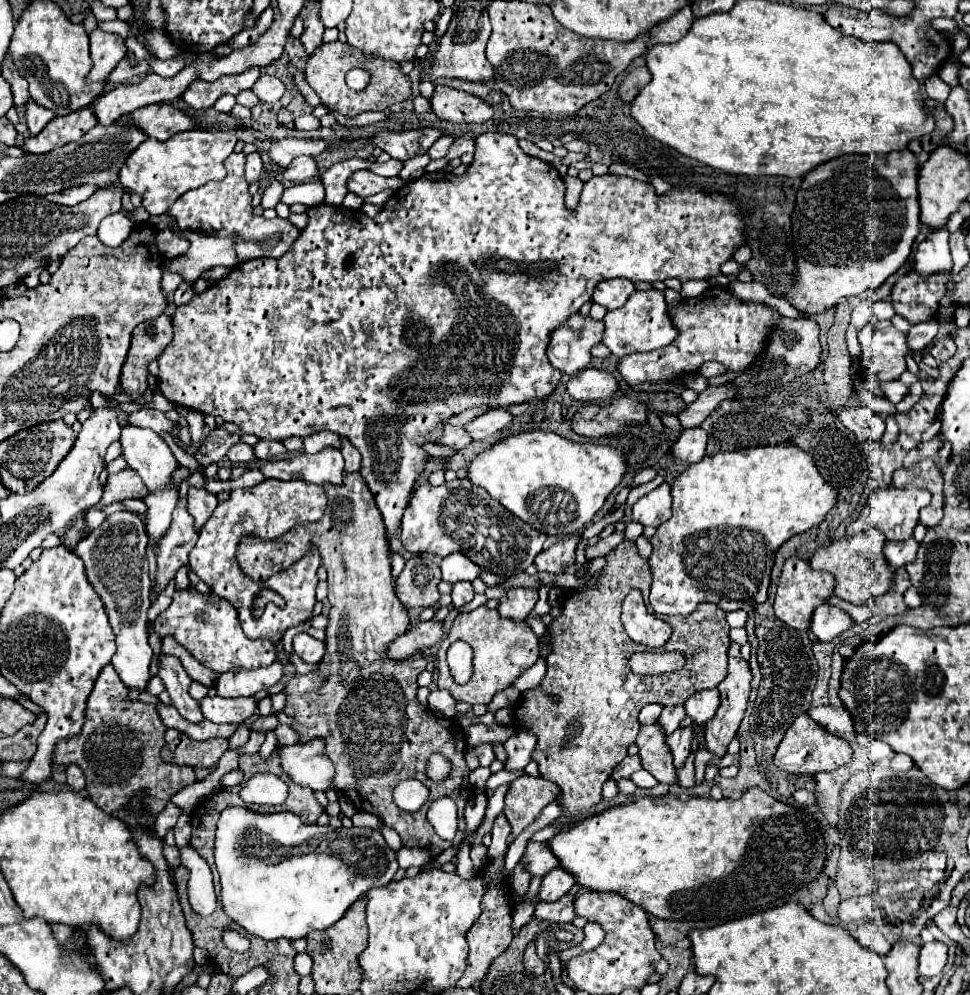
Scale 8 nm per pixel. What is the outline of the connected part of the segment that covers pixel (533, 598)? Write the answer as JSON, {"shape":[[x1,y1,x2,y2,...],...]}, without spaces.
{"shape":[[513,588,499,600,499,614,503,618,523,622,527,614,533,610,535,602,539,600,539,592,535,588]]}

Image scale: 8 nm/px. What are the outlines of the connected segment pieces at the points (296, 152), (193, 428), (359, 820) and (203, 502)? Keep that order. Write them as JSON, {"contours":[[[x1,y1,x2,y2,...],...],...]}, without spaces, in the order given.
{"contours":[[[281,138,271,144,269,158,277,166,287,166,297,156,315,156,325,150,323,140,301,140,301,138]],[[191,410,186,417,186,421,189,427,189,433,193,443,200,442,203,433,203,427,205,425,203,414,194,410]],[[355,812,353,814,353,824,359,826,359,828,369,828,369,830,375,830,375,832,381,832,381,826,383,826,383,820,381,816,377,814,371,814,371,812]],[[191,488,187,506,189,506,189,514,193,514,193,518,195,518,195,528,201,530,205,520,209,520,213,510,217,508,217,498,213,494,209,494,207,490]]]}

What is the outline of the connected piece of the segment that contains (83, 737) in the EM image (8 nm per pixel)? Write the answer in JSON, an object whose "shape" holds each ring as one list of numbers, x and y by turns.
{"shape":[[107,664,87,700,87,714,81,732,55,744,53,762,57,766,67,766,71,762,77,764,87,778,85,790,89,792,89,798,107,814,121,812,139,790,145,790,147,800,141,824,153,824,155,814,165,808,167,800,181,788,197,782,197,778,195,768,161,760,161,748,165,746,163,734,167,728,153,704,129,700,127,692,129,688,119,680,115,668]]}

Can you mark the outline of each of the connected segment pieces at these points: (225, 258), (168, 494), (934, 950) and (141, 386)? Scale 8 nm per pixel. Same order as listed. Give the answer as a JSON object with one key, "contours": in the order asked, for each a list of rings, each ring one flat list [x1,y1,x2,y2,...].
{"contours":[[[167,214,151,216,150,223,157,230,170,229,177,236,187,237,186,239,191,242,191,248,171,264,171,270,179,272,187,282,195,282,205,268,213,268,213,266,233,268,237,264,235,234,217,238,217,236,205,236,200,232,179,230,174,220]],[[123,428,121,432,121,444,123,444,123,458,127,464,143,478,149,494,141,498,147,504,147,534,149,534,149,546,153,552,157,552,159,540,167,534,171,526,171,512,175,508,175,502,179,498,179,486,173,482,173,474,179,470,179,462,173,456,171,448,151,430,147,428]],[[927,942,919,954,919,974,935,976,943,970,947,962,947,944,943,942]],[[161,314,153,320,145,320,133,330,129,354,121,370,121,388,125,392,137,392,139,396,145,394,149,386,147,366,163,352,163,348,171,342,171,336,173,326,167,314]]]}

